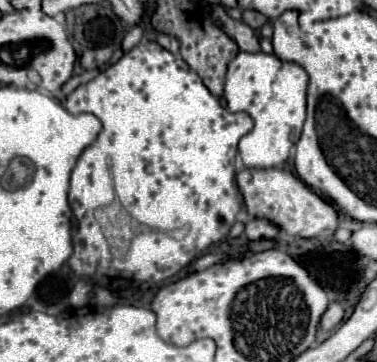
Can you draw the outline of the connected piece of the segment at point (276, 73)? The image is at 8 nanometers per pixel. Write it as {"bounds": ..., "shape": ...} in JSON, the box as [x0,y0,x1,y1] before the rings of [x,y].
{"bounds":[225,52,307,168],"shape":[[[239,52],[227,70],[225,100],[231,112],[245,112],[253,118],[253,130],[239,140],[239,156],[247,168],[273,168],[289,158],[291,146],[299,140],[305,122],[307,72],[293,62],[283,62],[265,52]]]}

